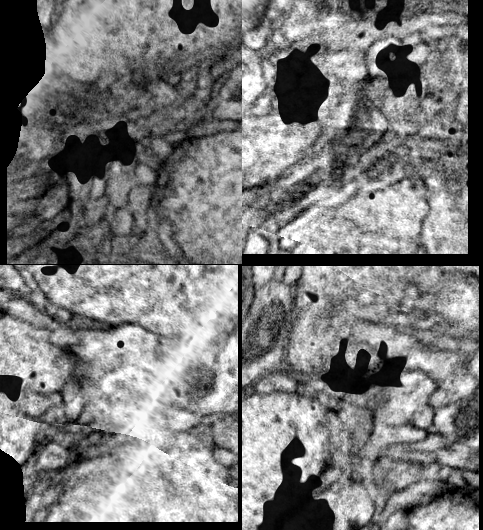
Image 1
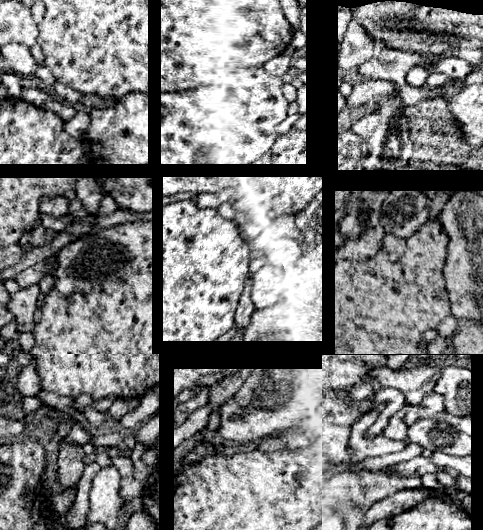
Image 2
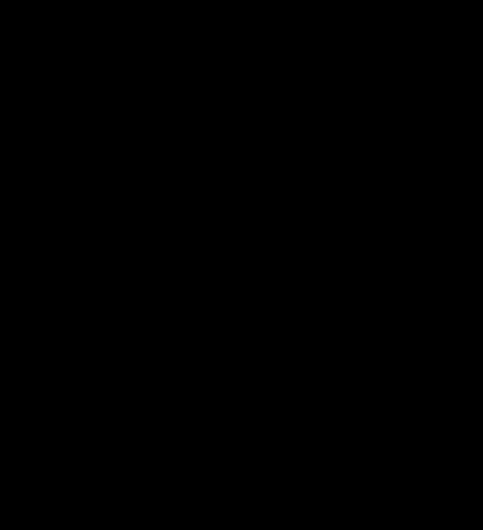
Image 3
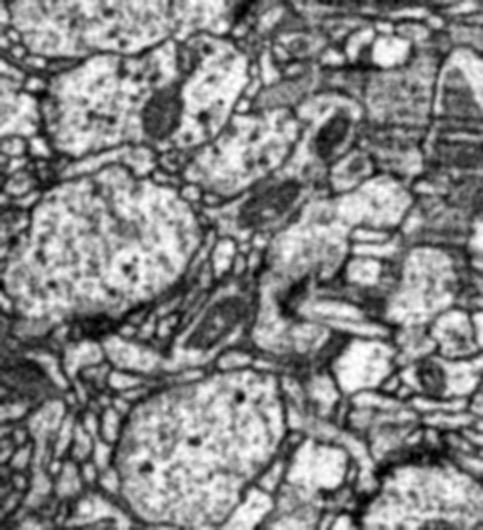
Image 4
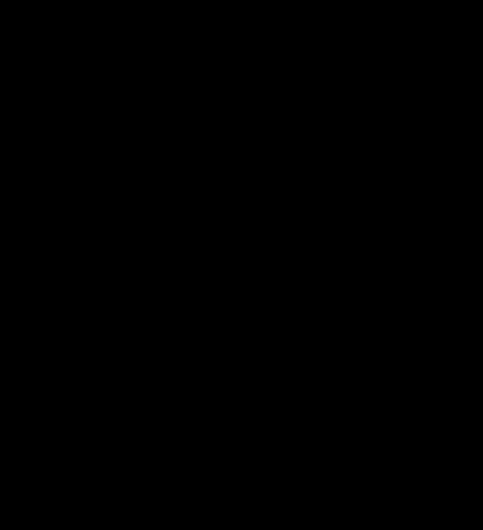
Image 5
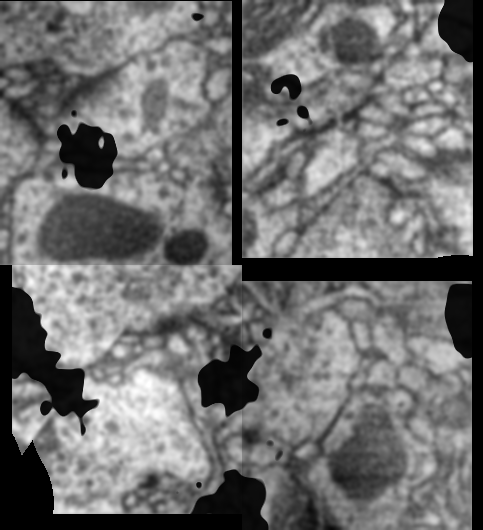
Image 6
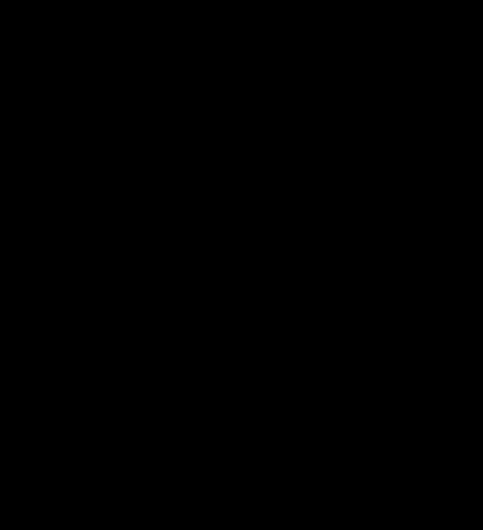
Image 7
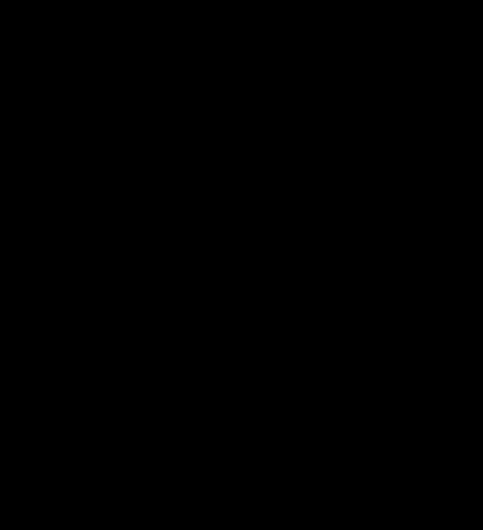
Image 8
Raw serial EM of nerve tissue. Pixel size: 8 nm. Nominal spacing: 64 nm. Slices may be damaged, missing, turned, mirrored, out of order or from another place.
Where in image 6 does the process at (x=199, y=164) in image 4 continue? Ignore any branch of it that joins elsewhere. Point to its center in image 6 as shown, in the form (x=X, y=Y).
(x=292, y=378)

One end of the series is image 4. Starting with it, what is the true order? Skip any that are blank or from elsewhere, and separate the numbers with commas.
4, 1, 2, 6

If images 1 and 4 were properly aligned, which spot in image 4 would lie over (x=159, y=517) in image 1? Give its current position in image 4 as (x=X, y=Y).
(x=113, y=257)

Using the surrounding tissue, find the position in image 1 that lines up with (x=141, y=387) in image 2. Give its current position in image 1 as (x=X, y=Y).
(x=157, y=79)

